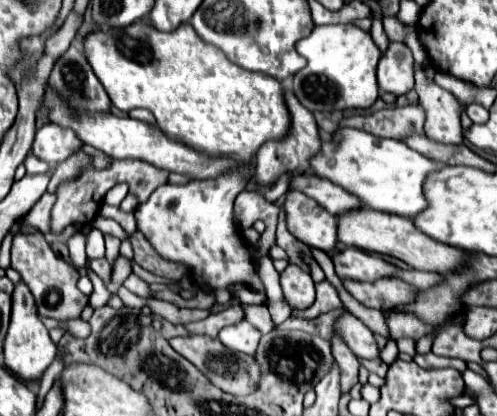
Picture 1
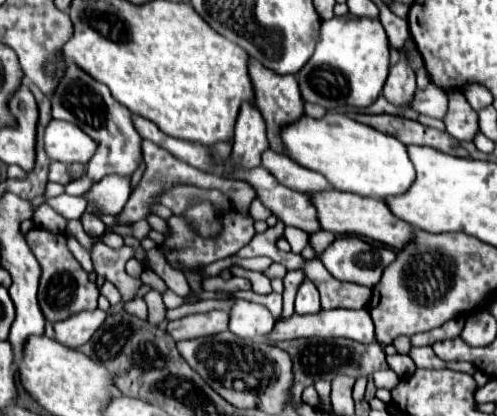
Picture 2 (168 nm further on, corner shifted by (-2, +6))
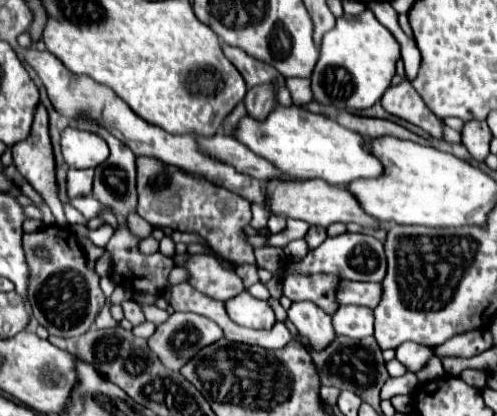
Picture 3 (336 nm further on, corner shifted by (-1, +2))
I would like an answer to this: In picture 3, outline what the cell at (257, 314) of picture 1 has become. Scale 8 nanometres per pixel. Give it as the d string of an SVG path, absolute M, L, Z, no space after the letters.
M311 227L305 235L305 241L309 243L309 249L319 247L327 239L327 229L325 227Z

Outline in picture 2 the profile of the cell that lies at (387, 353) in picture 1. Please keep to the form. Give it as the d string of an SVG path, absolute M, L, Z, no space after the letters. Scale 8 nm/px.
M398 353L388 355L386 356L386 361L389 368L396 371L396 375L398 375L398 377L408 377L408 375L410 375L410 373L414 373L414 369L416 369L414 361L412 361L408 355L401 355Z

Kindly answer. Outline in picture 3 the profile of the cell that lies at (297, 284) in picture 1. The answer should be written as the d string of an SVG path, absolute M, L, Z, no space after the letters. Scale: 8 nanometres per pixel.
M307 301L293 303L287 315L289 321L297 327L299 335L303 335L315 351L327 349L337 339L331 317L323 309L317 309L317 305L311 305Z

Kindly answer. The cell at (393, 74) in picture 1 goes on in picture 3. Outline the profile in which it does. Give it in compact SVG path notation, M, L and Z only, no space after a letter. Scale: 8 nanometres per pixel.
M403 81L395 87L389 87L385 95L381 97L381 105L391 115L413 123L427 131L435 139L443 139L443 121L427 109L427 105L421 101L421 97L415 93L409 81Z

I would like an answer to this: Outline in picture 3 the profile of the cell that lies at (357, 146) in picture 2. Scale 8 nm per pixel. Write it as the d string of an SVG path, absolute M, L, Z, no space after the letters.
M277 105L263 121L245 115L233 129L233 139L247 145L255 155L273 163L281 173L295 179L325 179L331 185L345 187L355 179L379 177L381 161L363 149L363 137L337 125L333 119L309 113L301 107Z

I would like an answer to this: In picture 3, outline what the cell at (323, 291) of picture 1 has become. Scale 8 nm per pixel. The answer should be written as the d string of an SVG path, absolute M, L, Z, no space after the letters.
M341 281L339 285L339 303L341 305L365 305L377 307L381 301L381 283L355 283L355 281Z

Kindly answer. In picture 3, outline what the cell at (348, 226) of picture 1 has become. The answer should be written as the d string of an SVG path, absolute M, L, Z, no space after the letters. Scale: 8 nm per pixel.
M271 179L265 185L265 193L269 193L267 195L269 209L275 215L283 215L289 219L301 219L301 221L307 221L309 225L319 225L319 227L329 227L331 223L345 223L345 225L359 223L363 227L379 227L379 221L375 221L365 211L361 211L361 205L347 189L329 185L323 179L299 179L299 181Z

